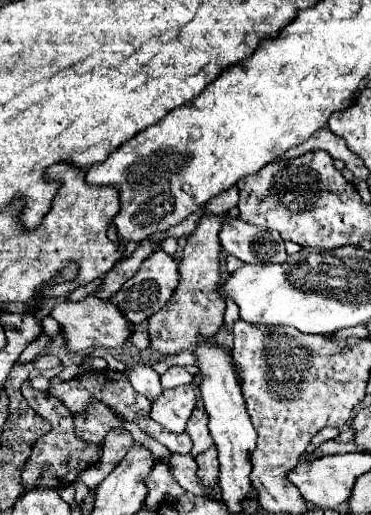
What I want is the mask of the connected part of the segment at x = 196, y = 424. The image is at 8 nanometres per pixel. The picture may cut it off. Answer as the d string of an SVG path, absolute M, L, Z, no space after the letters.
M200 403L192 411L192 417L186 425L186 433L190 435L190 439L194 443L192 457L196 457L200 451L206 451L212 445L212 437L208 435L208 413L202 409Z

